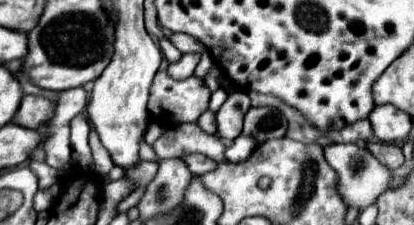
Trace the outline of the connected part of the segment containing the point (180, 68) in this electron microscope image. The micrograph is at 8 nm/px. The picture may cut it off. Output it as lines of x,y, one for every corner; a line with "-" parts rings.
198,53
182,55
176,63
170,63
170,65
168,65
166,73
168,73
170,77
174,77
174,79
186,79
186,77
190,77
190,75
194,73
198,61
200,61
200,55
198,55

